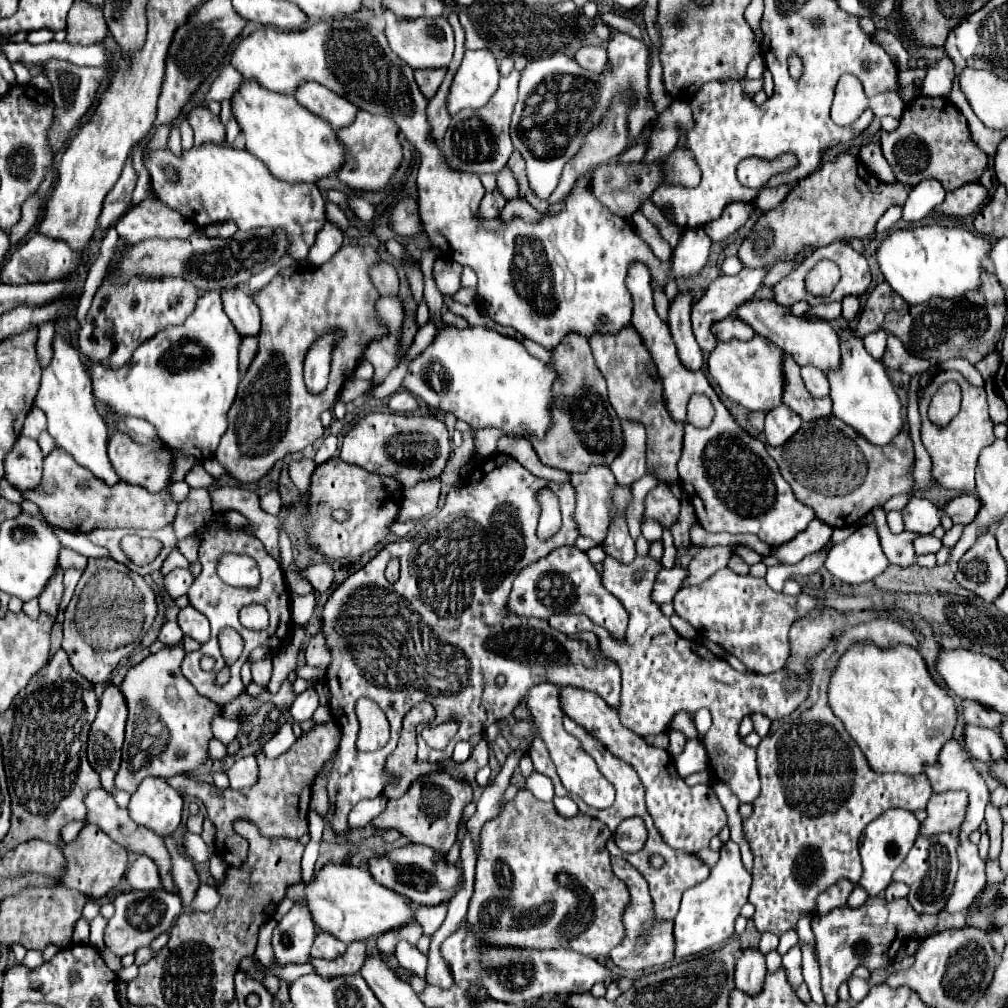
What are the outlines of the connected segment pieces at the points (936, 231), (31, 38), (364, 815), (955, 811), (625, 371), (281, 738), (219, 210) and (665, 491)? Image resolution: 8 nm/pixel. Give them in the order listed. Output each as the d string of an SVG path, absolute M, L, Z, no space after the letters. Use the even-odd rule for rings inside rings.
M925 225L921 237L913 229L891 231L877 247L877 263L885 281L907 303L923 303L931 295L955 297L971 291L979 285L979 273L983 261L989 257L991 243L965 227L939 227Z
M39 29L29 31L27 41L33 44L40 44L51 41L53 38L54 32L42 32L42 29Z
M379 795L375 799L367 799L367 801L357 803L351 809L351 813L349 813L349 825L351 827L365 827L365 825L369 825L369 821L383 811L387 802L388 799L384 795Z
M945 791L933 795L927 805L927 819L921 823L921 835L937 835L943 831L959 829L967 807L967 793Z
M627 325L619 333L611 335L595 335L589 339L595 363L609 387L609 401L619 415L619 419L639 421L647 429L647 467L657 475L659 481L673 483L677 481L677 461L681 457L681 441L683 441L683 425L675 423L661 399L661 381L657 381L655 363L645 349L639 333Z
M285 723L265 745L263 745L263 751L269 753L269 757L277 757L281 753L285 753L295 741L295 735L291 731L291 723Z
M203 143L183 151L181 157L173 155L169 149L157 149L151 151L151 157L143 163L151 175L153 193L171 209L179 211L185 219L191 219L197 227L207 227L221 221L235 221L241 231L257 227L285 227L291 241L289 255L295 259L305 259L325 223L325 199L317 185L281 181L245 149ZM163 163L173 165L179 171L179 183L173 185L165 179L159 169Z
M657 485L645 497L643 519L655 519L665 529L669 529L669 525L675 525L680 509L681 502L677 497L673 497L669 485Z

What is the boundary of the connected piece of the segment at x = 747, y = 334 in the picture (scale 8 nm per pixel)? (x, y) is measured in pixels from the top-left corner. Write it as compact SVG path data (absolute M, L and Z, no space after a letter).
M733 315L717 321L713 325L713 333L719 341L729 341L733 337L737 337L739 341L751 341L751 337L755 337L755 331L747 323L743 323L741 319L737 319Z

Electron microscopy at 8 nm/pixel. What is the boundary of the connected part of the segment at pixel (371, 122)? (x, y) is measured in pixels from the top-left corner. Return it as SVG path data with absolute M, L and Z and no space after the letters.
M357 111L355 121L351 125L339 129L337 137L339 137L339 141L343 141L343 145L347 149L347 161L343 163L343 169L339 169L337 179L351 189L361 189L361 191L383 189L403 159L399 129L385 115Z

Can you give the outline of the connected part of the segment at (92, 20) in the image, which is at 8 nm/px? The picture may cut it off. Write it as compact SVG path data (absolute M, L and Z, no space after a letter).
M85 1L73 3L67 17L67 41L69 43L81 43L91 45L99 43L107 35L107 25L103 13L95 9L87 9L89 5Z

